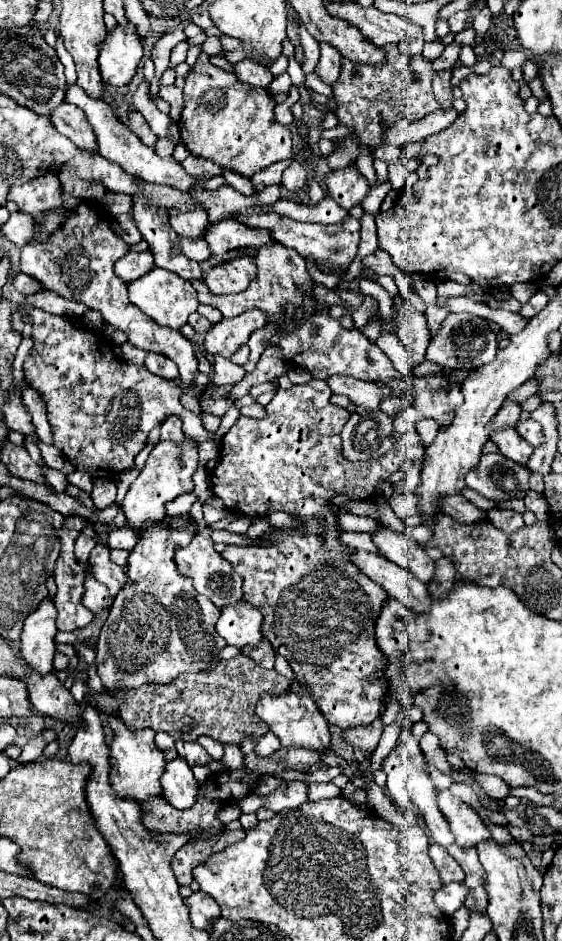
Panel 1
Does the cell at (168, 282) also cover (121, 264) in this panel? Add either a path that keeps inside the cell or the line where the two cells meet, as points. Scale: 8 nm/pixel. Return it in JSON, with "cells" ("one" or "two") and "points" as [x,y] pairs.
{"cells":"two","points":[[128,285],[131,282],[137,280],[137,278],[141,278],[141,276],[148,274],[149,270],[152,270],[154,265]]}

